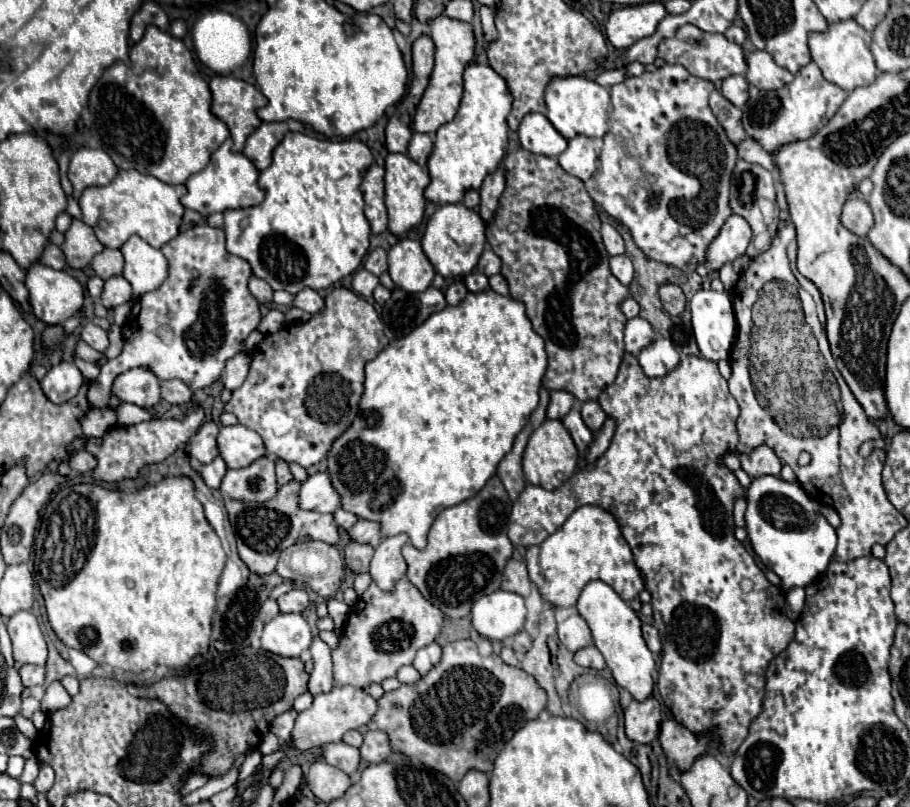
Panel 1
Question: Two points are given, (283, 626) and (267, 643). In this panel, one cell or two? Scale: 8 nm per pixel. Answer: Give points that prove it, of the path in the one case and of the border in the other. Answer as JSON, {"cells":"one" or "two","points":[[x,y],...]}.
{"cells":"one","points":[[272,633]]}

